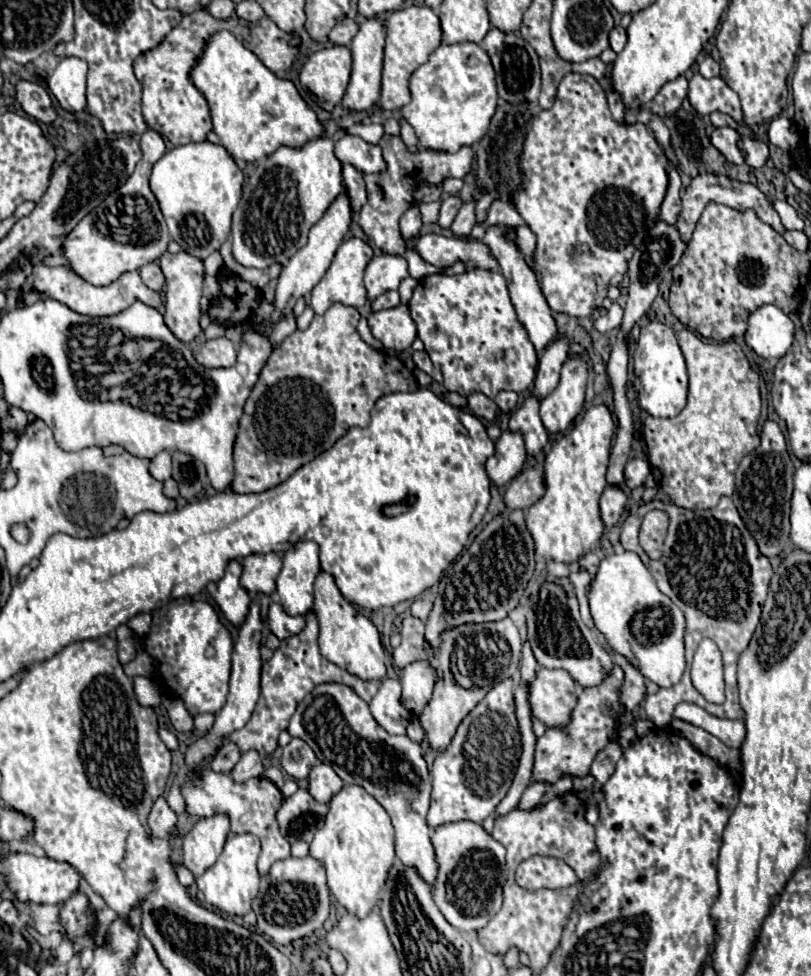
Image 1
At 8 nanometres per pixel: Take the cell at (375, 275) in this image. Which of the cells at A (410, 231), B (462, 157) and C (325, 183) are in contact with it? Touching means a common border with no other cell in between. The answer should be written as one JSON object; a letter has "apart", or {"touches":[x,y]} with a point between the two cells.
{"A":"apart","B":{"touches":[399,255]},"C":"apart"}

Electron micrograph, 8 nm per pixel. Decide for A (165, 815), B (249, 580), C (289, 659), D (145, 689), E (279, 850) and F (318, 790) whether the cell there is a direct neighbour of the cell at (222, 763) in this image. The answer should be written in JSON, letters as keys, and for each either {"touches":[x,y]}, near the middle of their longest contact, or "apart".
{"A":"apart","B":"apart","C":{"touches":[234,743]},"D":"apart","E":{"touches":[216,771]},"F":"apart"}

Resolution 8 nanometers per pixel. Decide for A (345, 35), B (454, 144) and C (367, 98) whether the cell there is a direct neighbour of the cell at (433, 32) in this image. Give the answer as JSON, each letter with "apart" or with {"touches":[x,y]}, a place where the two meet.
{"A":"apart","B":{"touches":[413,72]},"C":{"touches":[382,59]}}

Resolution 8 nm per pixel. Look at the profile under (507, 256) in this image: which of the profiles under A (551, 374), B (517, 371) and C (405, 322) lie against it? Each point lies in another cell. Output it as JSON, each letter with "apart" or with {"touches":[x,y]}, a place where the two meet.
{"A":{"touches":[548,345]},"B":{"touches":[516,313]},"C":"apart"}

